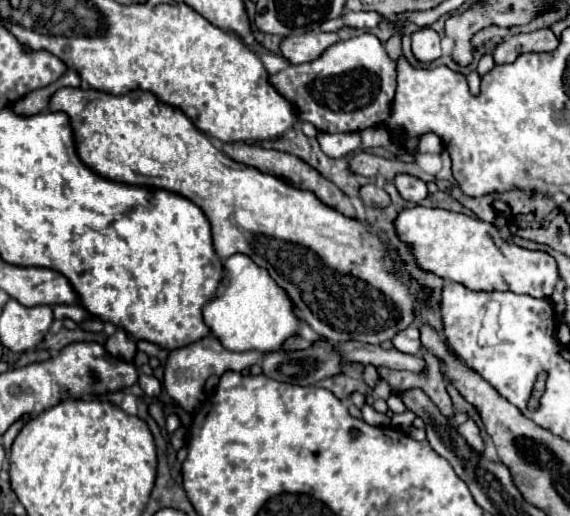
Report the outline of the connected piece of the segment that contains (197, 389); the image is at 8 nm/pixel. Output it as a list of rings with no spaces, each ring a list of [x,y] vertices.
[[[203,337],[191,345],[179,347],[169,351],[167,355],[167,363],[165,363],[165,377],[163,377],[163,385],[167,389],[167,393],[171,395],[171,399],[188,413],[197,411],[197,407],[206,400],[203,394],[203,385],[207,381],[207,377],[211,375],[223,375],[225,371],[243,371],[249,369],[251,365],[255,365],[259,361],[261,353],[259,351],[243,351],[243,353],[233,353],[227,351],[215,337]]]

